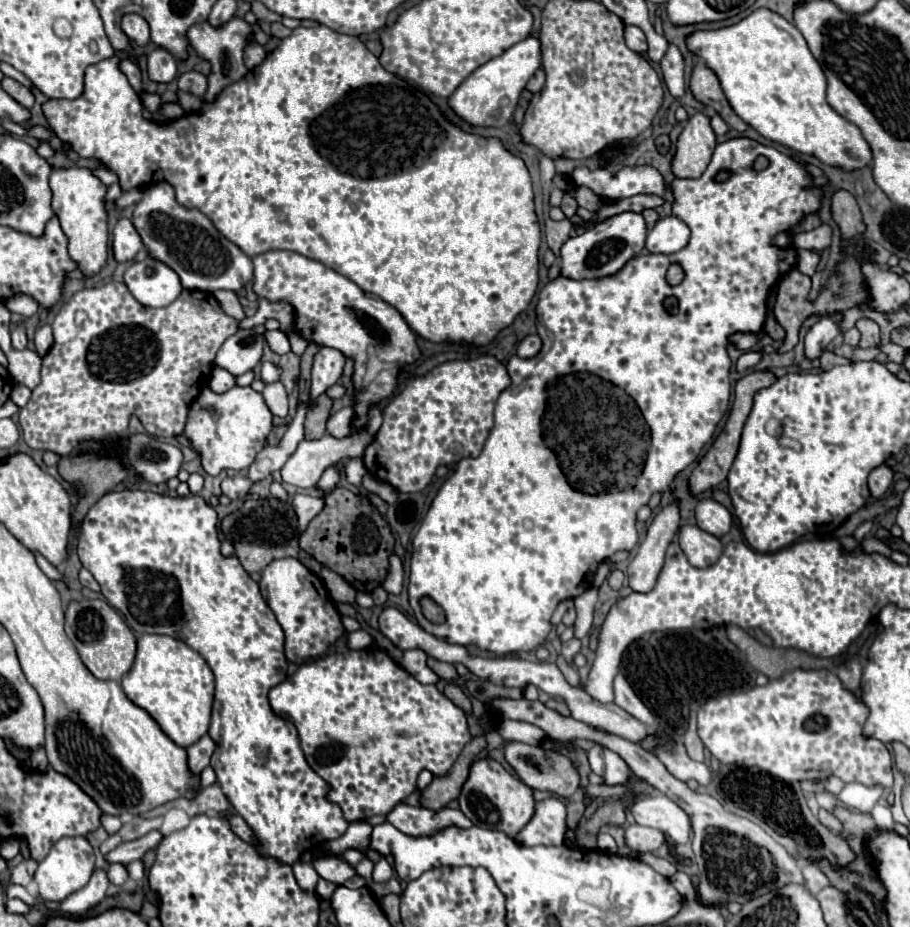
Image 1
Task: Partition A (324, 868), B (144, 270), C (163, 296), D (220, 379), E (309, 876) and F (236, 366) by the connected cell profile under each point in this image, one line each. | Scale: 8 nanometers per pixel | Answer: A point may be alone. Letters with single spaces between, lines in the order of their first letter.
A
B C
D
E
F

